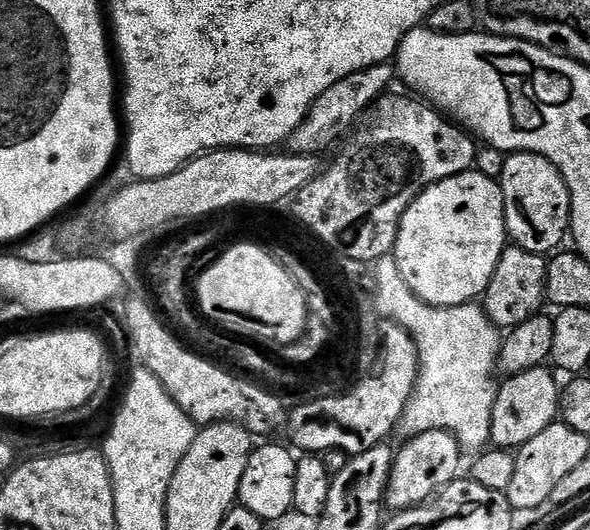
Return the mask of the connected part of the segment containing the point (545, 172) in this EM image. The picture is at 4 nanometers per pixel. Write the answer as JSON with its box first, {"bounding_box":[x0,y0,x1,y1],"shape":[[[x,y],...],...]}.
{"bounding_box":[497,154,571,256],"shape":[[[507,154],[505,168],[497,181],[503,190],[510,241],[534,254],[547,256],[558,251],[571,228],[571,193],[559,169],[540,154]]]}

